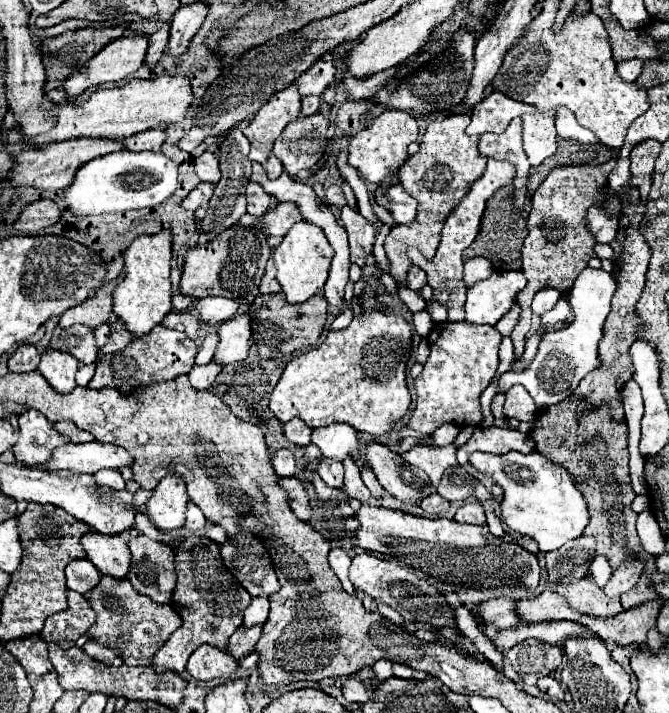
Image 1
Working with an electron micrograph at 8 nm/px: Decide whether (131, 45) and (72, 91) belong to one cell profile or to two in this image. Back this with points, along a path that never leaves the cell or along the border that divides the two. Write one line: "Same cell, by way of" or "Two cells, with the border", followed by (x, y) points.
Same cell, by way of (124, 53)

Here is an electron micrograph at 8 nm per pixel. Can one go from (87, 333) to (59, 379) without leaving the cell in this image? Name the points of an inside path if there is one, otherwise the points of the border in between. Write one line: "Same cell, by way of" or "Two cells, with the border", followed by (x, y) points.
Two cells, with the border (49, 347), (74, 356), (80, 363)

